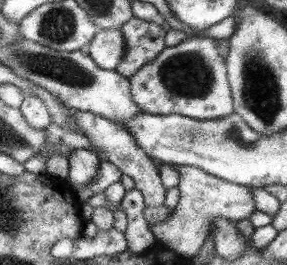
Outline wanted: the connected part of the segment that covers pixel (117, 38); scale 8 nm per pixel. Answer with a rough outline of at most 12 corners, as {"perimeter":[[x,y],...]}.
{"perimeter":[[102,29],[85,51],[97,67],[113,71],[123,57],[123,34]]}

